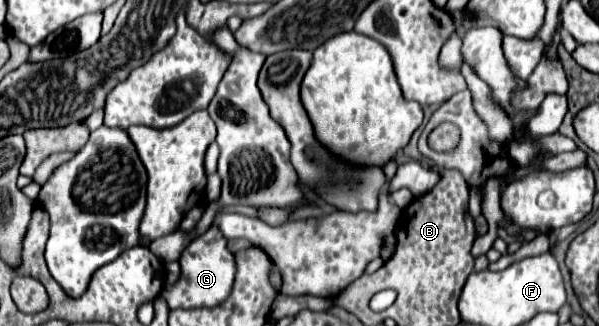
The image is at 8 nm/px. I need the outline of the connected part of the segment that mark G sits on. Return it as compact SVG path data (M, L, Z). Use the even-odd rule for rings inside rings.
M211 226L203 236L193 240L181 254L181 276L173 286L165 286L161 298L167 302L169 310L175 308L213 308L229 296L235 278L235 260L227 248L227 240L219 228Z

